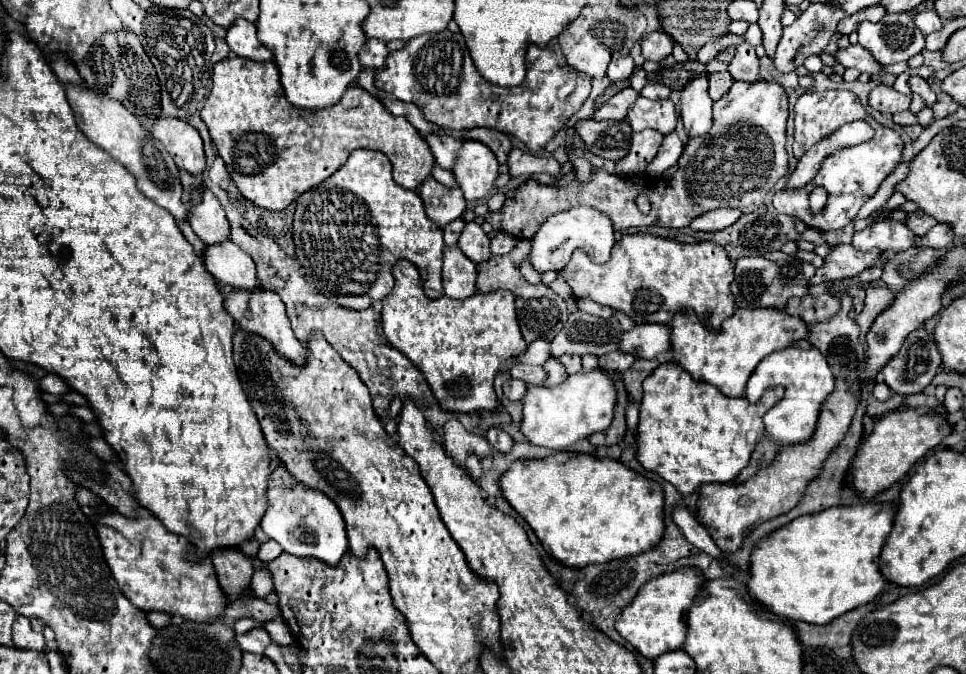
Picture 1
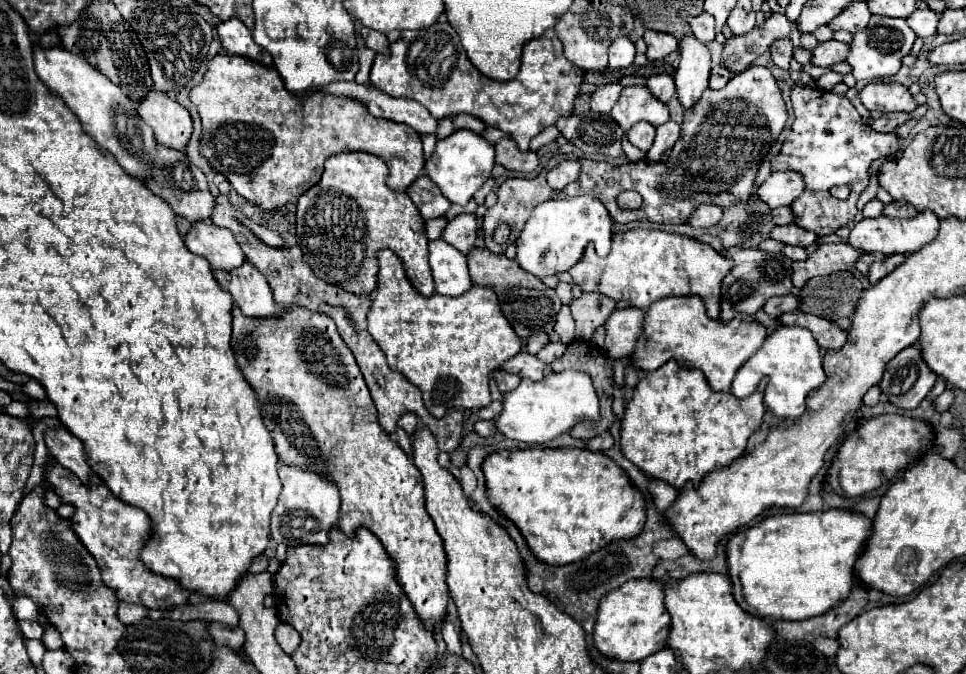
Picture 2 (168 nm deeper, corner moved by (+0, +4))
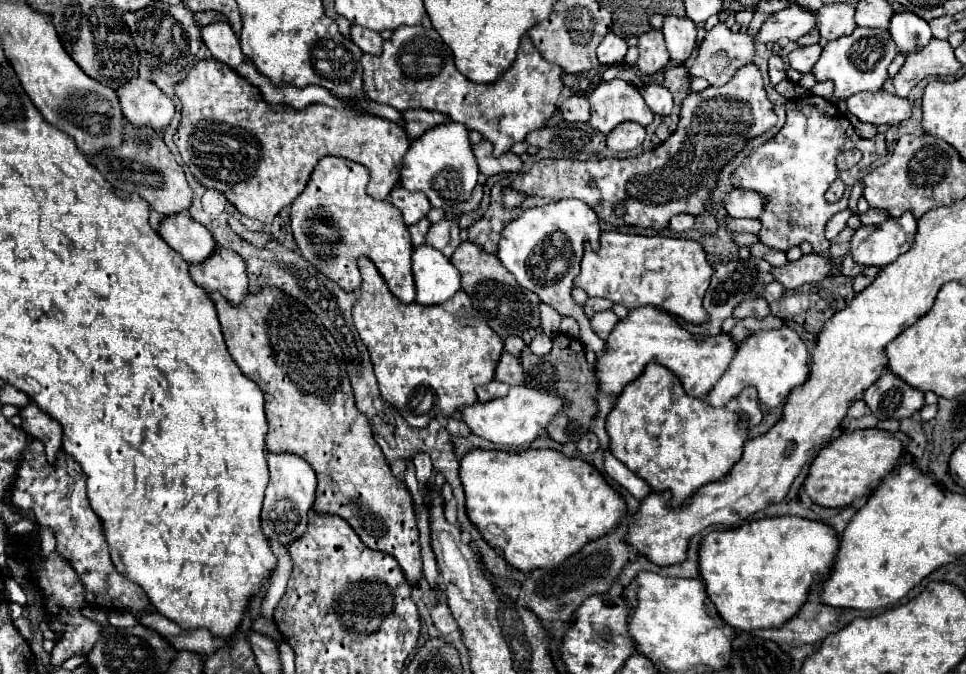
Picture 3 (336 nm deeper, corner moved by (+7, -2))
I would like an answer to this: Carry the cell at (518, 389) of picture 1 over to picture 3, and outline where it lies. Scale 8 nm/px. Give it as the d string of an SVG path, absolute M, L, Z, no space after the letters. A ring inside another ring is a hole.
M492 379L488 385L480 385L480 387L476 387L478 401L480 401L480 403L486 403L486 401L490 401L490 399L504 397L504 395L508 395L508 389L510 389L508 385L504 385L504 383Z

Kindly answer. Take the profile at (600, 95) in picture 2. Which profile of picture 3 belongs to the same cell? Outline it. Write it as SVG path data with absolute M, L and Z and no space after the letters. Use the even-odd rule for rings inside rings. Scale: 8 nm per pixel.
M572 95L570 99L566 99L562 103L562 115L566 121L574 123L574 121L586 121L590 119L590 103L586 95Z

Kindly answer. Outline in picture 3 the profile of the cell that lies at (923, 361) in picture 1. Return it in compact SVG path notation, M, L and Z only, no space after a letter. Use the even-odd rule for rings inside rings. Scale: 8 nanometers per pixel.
M886 369L884 375L868 387L864 401L878 419L904 419L922 409L924 393Z

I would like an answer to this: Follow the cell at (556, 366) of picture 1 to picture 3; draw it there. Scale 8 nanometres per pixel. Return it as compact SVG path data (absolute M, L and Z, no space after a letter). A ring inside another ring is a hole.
M538 335L538 337L532 339L532 343L530 343L528 347L530 347L530 351L532 351L534 355L544 357L544 355L548 355L548 351L552 349L552 341L550 341L550 337L546 337L546 335Z

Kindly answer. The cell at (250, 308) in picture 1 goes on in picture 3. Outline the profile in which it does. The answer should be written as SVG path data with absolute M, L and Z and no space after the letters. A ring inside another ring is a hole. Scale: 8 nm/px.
M218 247L218 251L206 259L206 263L190 265L190 275L196 285L208 293L218 291L234 305L242 303L242 299L250 293L246 263L230 249Z

